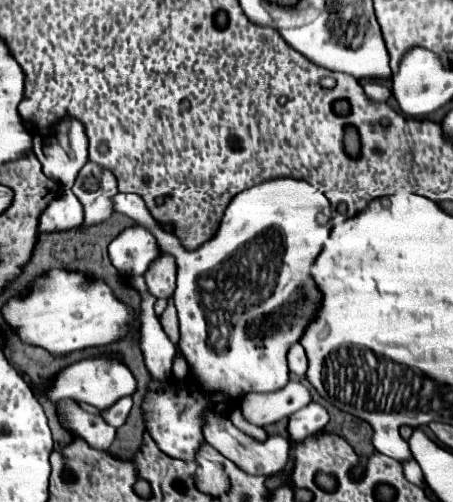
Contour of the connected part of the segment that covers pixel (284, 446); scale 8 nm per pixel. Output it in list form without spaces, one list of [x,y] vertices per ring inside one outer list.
[[[206,414],[206,442],[214,446],[220,454],[224,454],[228,460],[238,464],[244,472],[248,474],[276,474],[280,472],[286,462],[288,462],[288,452],[290,452],[290,442],[282,436],[270,436],[270,440],[256,440],[252,436],[246,436],[246,432],[238,430],[226,414]]]

